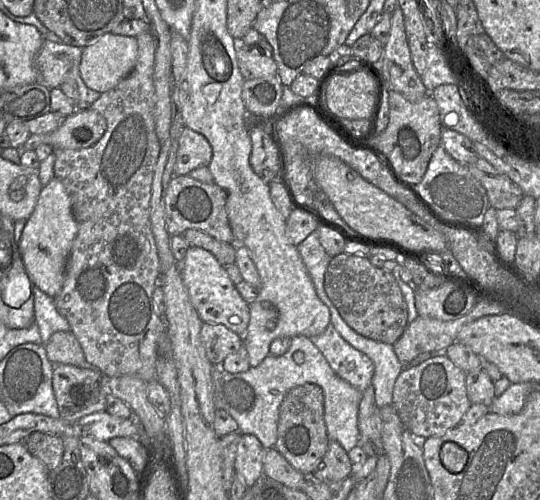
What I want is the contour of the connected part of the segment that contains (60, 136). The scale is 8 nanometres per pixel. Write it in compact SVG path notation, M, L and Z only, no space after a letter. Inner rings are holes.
M90 108L75 110L65 117L64 122L54 131L46 134L31 134L26 142L16 148L22 154L23 150L35 150L40 144L50 145L53 149L79 150L94 145L106 131L107 123L103 115Z

